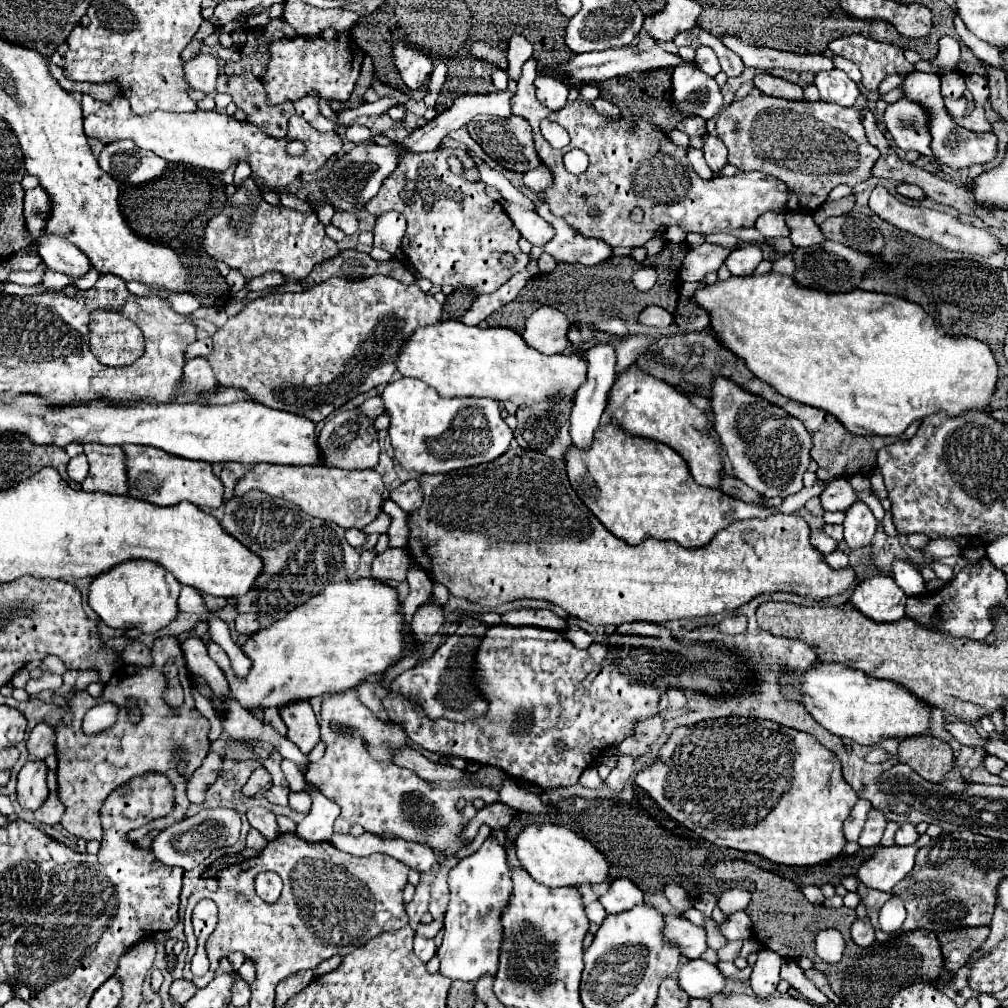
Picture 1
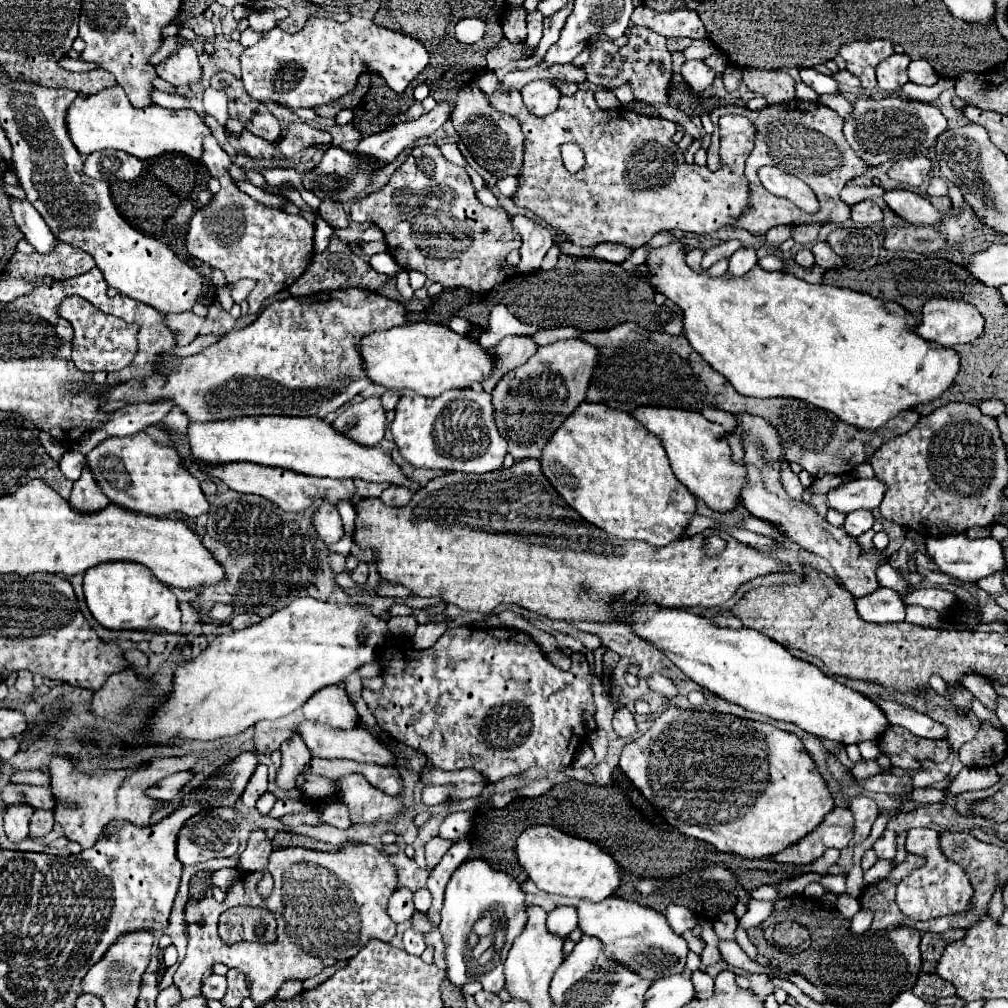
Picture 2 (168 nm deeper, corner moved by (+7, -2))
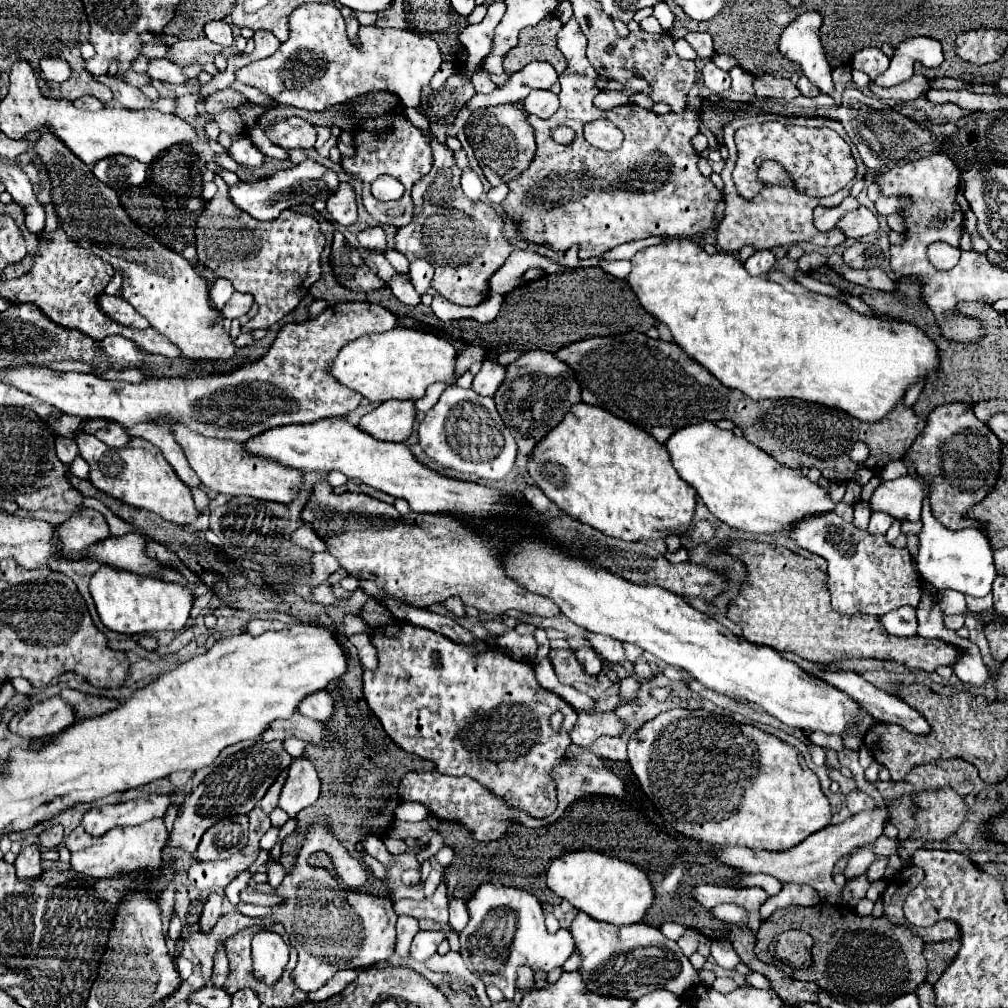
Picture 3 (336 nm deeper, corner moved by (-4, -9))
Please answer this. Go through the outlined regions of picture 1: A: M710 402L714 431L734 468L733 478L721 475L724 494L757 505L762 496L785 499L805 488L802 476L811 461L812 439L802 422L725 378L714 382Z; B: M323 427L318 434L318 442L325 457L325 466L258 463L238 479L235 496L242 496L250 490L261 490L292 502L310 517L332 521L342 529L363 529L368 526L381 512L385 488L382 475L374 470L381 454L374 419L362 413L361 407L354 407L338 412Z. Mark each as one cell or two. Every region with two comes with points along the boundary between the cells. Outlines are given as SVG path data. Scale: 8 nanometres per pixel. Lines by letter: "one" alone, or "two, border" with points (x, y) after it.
A: two, border (734, 477), (741, 479), (761, 496)
B: two, border (325, 465), (347, 469), (373, 469)

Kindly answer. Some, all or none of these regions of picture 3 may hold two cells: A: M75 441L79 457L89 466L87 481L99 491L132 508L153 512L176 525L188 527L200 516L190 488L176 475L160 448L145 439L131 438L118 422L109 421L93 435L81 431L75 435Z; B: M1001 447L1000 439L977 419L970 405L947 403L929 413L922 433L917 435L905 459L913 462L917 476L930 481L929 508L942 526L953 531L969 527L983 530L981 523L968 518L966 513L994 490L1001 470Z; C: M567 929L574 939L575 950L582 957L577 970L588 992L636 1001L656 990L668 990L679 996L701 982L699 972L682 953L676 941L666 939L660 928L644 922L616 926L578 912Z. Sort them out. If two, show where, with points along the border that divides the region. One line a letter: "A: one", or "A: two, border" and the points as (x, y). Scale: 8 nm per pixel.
A: two, border (93, 435), (112, 447), (123, 446), (130, 437)
B: one
C: one

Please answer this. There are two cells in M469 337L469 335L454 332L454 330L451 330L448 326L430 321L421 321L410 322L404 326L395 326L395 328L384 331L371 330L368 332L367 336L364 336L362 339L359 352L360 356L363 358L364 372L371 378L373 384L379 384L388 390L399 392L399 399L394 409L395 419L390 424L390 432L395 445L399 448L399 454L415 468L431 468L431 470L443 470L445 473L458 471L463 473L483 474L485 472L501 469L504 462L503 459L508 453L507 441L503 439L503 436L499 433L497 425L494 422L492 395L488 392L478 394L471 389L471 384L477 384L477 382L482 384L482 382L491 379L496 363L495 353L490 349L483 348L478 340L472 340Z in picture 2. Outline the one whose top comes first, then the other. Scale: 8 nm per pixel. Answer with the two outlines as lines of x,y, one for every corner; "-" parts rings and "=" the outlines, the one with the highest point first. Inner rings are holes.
410,322
389,330
369,331
362,339
359,352
364,372
373,384
396,392
408,388
420,396
435,398
450,390
471,389
471,384
491,379
495,353
469,337
434,322
=
404,388
399,392
395,405
395,419
390,424
390,432
399,454
415,468
443,470
447,472
467,472
483,474
501,469
504,457
508,453
507,441
499,433
494,422
492,395
488,392
478,394
472,389
450,390
435,398
420,396
412,389

